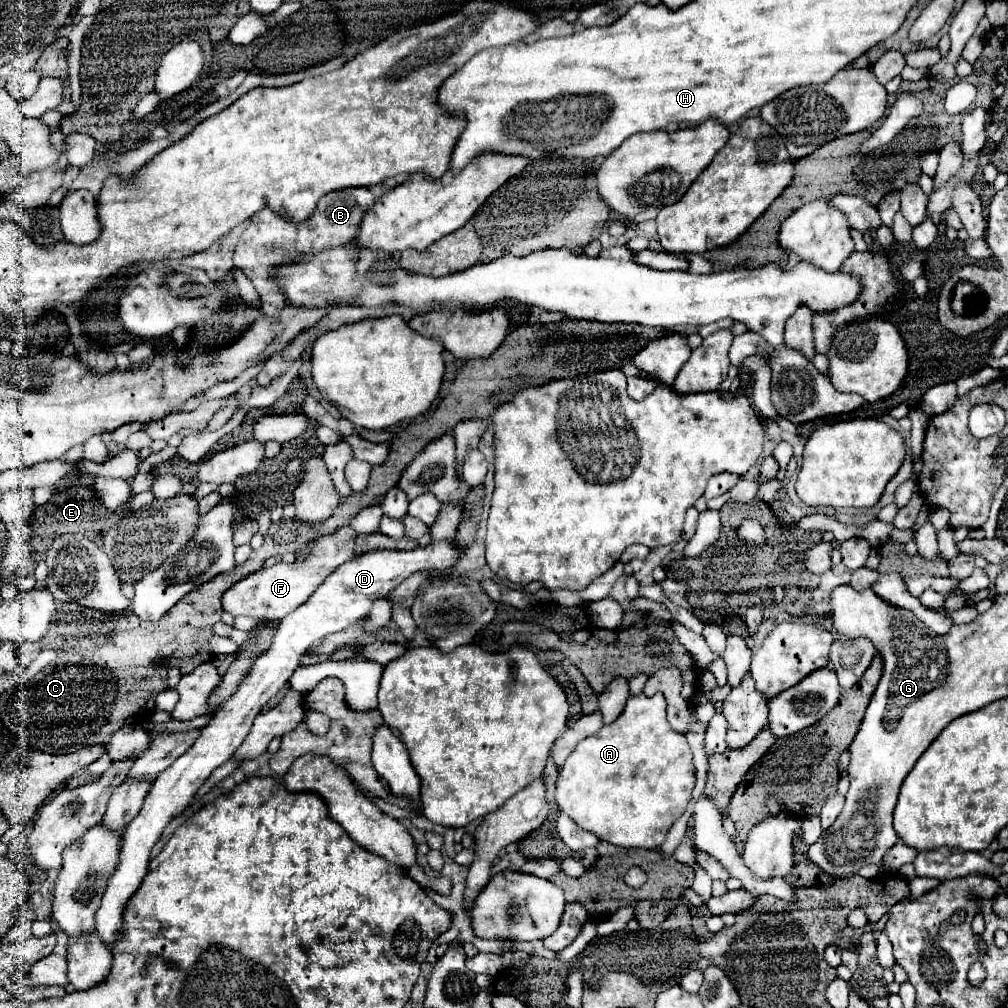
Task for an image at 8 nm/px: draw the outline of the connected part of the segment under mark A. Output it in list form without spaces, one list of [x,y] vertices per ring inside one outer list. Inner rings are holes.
[[[643,693],[631,695],[623,713],[613,723],[601,727],[593,737],[583,739],[567,757],[557,779],[557,803],[581,829],[619,847],[655,849],[663,843],[669,827],[685,813],[695,787],[693,755],[685,735],[669,727],[665,707],[667,701],[661,693],[653,697],[645,697]]]

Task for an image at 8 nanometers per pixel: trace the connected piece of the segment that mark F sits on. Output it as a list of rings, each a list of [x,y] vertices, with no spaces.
[[[339,527],[335,533],[323,535],[313,545],[309,557],[305,557],[303,561],[295,561],[291,565],[277,563],[273,567],[261,567],[259,571],[251,573],[249,577],[245,577],[243,581],[239,581],[237,585],[233,585],[231,589],[223,593],[223,599],[221,599],[223,611],[231,613],[233,617],[247,615],[257,619],[283,619],[293,609],[303,605],[311,597],[311,593],[317,589],[317,585],[321,585],[321,581],[325,581],[325,577],[333,573],[333,569],[337,569],[339,565],[355,557],[355,551],[353,551],[355,537],[357,533],[351,527]]]

